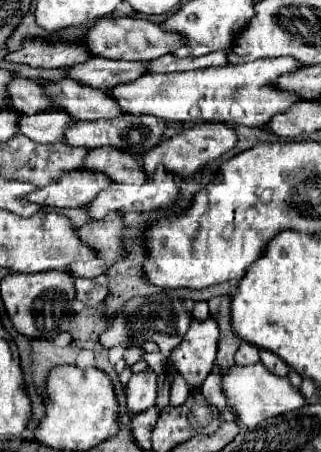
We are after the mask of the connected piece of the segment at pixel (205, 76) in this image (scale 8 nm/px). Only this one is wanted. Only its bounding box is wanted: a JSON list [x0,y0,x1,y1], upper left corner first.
[110,58,300,128]

